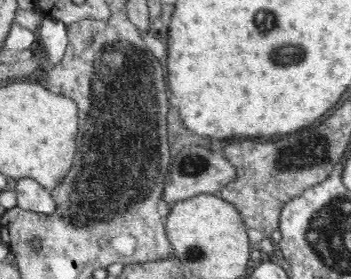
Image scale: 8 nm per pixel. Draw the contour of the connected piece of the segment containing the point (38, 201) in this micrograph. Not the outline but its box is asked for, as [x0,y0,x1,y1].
[16,179,56,215]

